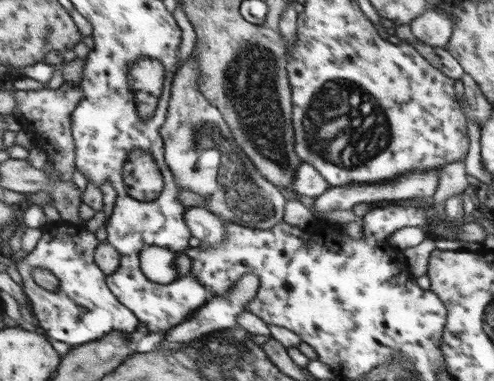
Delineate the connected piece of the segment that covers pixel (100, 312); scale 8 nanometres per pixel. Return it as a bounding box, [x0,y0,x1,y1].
[17,222,139,348]

